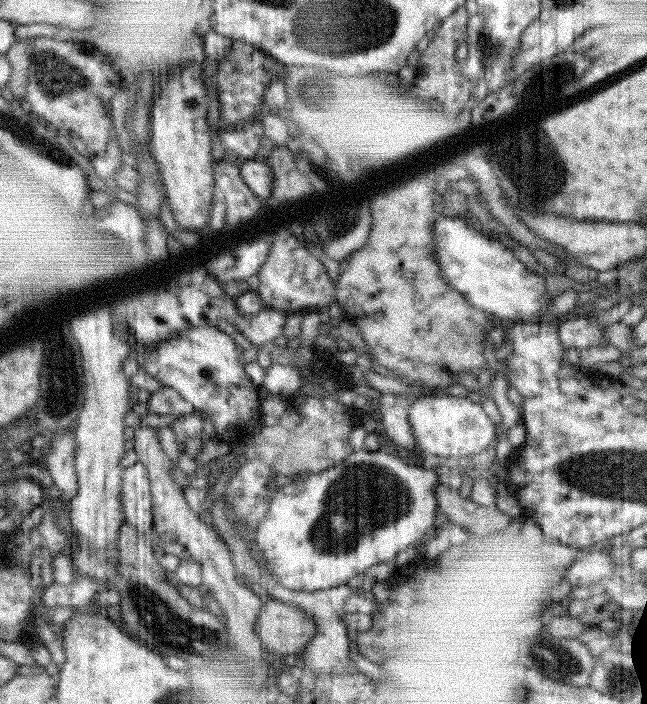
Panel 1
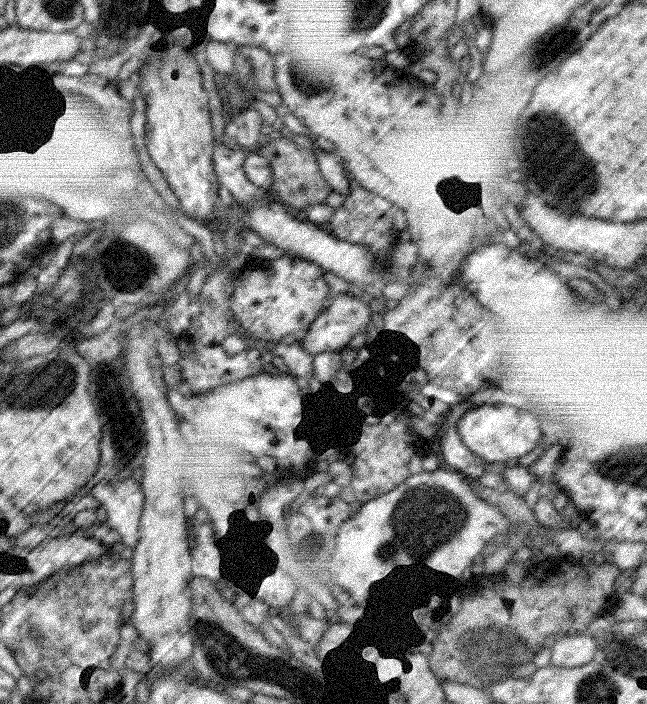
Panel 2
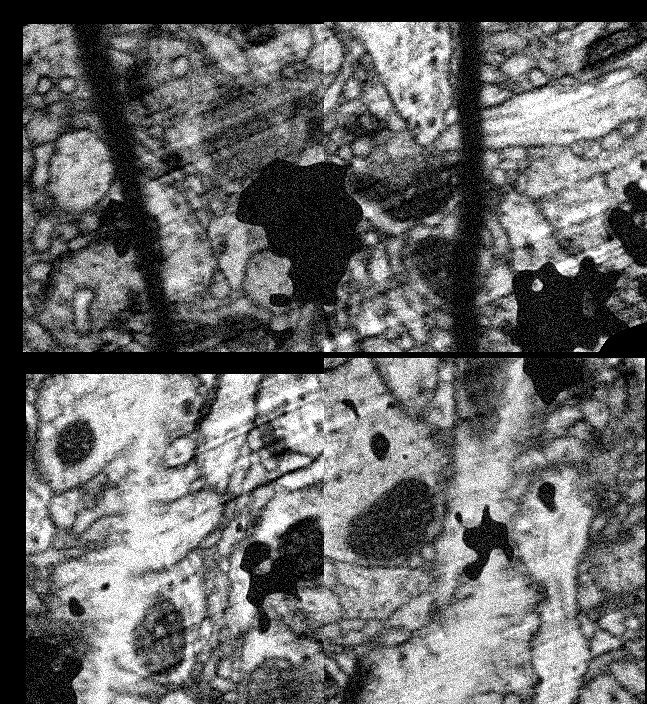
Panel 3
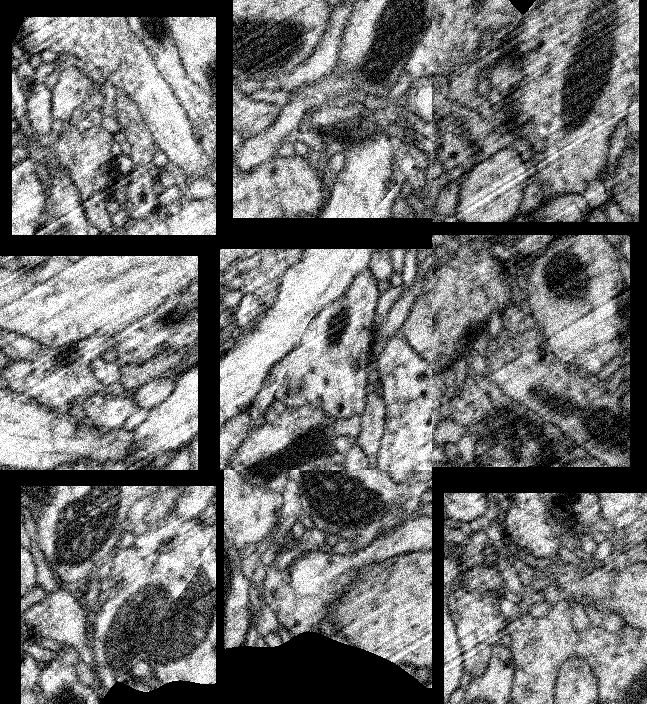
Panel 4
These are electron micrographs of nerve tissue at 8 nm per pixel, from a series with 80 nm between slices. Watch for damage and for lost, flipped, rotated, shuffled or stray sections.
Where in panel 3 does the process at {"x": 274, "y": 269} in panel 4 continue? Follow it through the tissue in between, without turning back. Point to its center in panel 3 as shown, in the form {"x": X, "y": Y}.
{"x": 508, "y": 669}

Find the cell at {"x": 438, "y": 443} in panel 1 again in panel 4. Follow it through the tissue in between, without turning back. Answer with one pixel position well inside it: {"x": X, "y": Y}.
{"x": 490, "y": 195}

